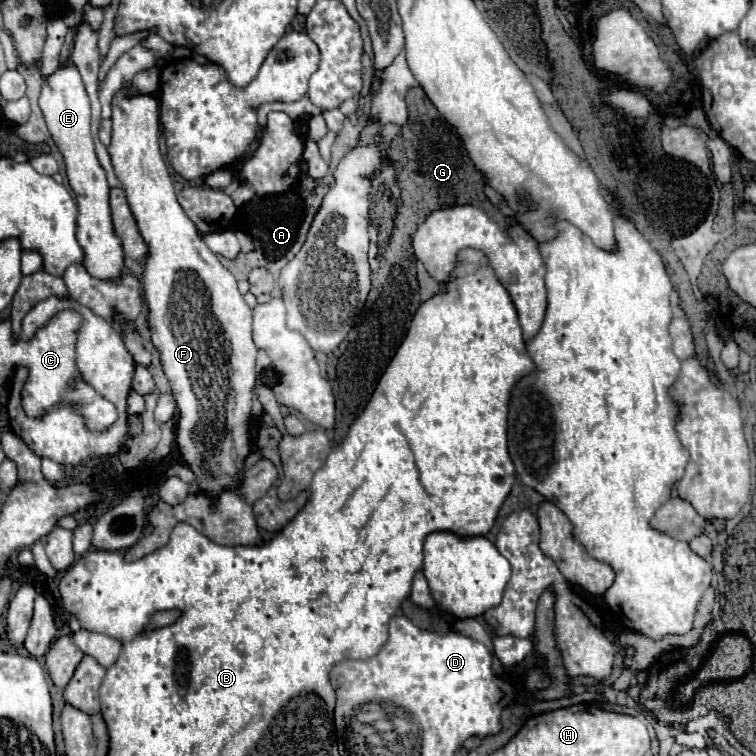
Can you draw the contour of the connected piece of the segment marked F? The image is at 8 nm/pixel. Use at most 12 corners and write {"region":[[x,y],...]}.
{"region":[[152,95],[108,151],[150,253],[144,301],[216,497],[252,447],[252,309],[198,237]]}

